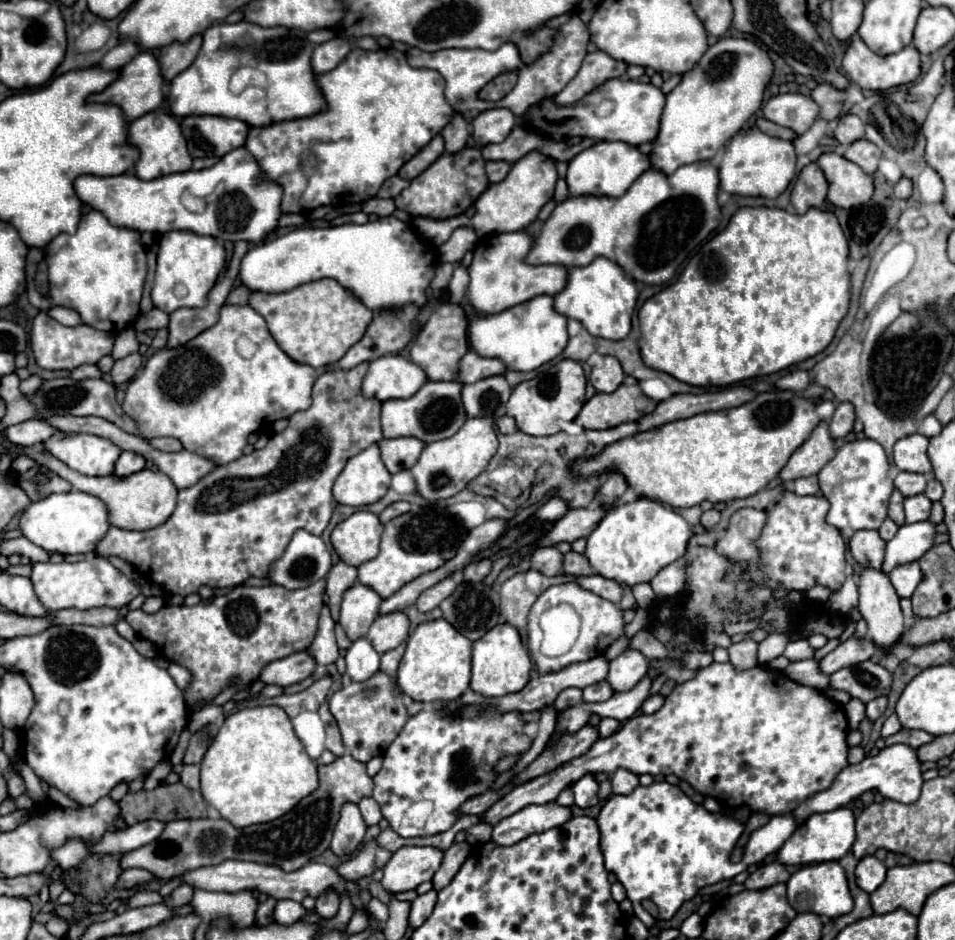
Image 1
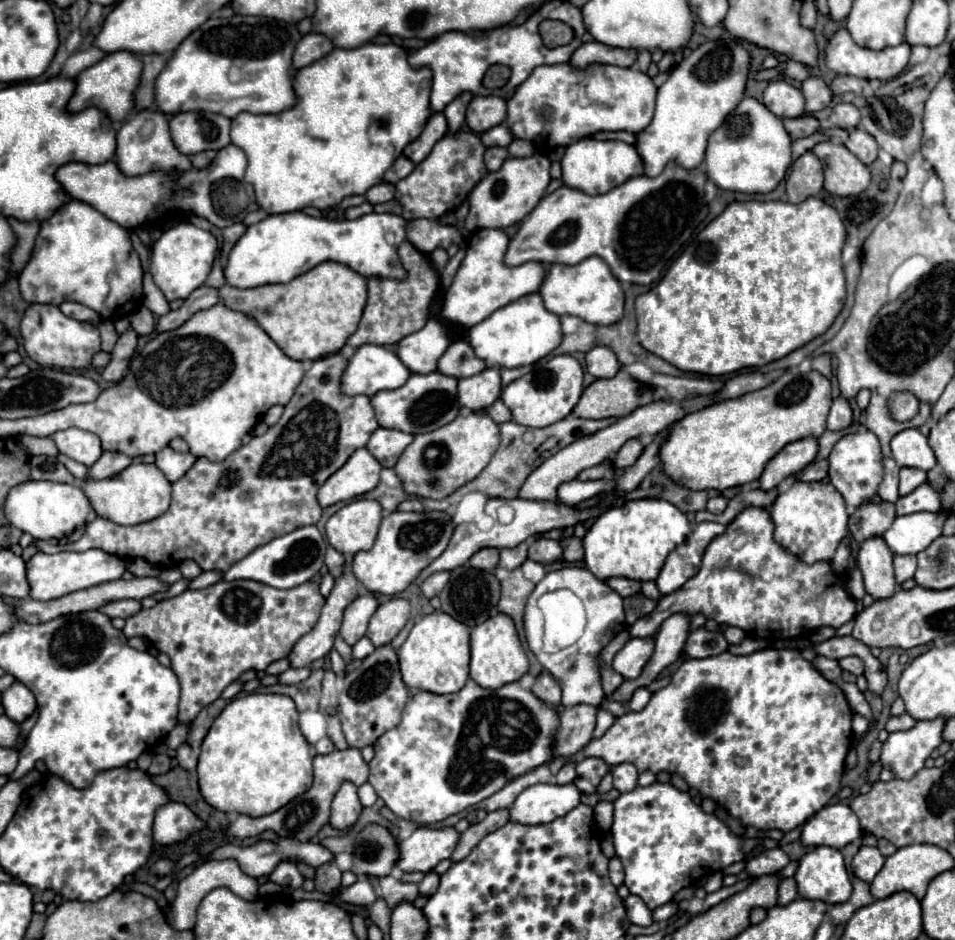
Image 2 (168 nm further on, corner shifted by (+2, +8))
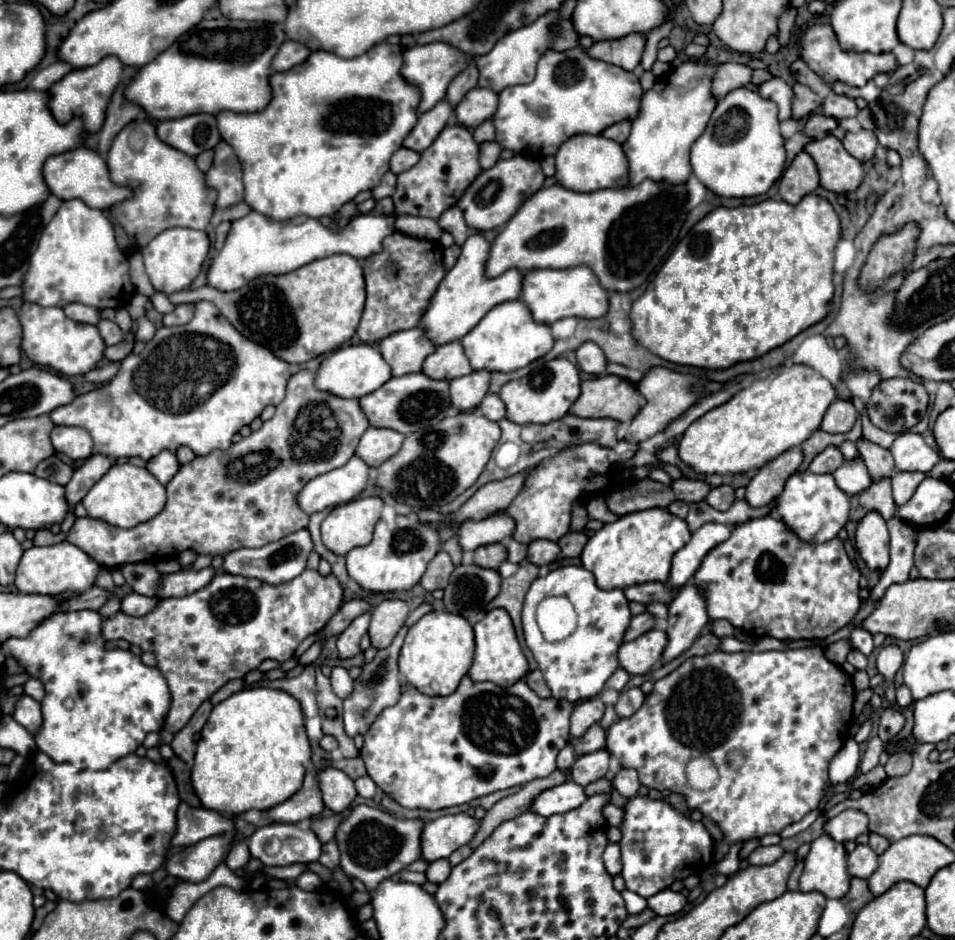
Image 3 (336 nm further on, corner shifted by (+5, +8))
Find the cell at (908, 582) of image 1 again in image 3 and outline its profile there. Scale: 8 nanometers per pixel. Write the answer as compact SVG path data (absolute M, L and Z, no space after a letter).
M893 517L889 523L891 533L891 561L885 573L881 573L879 583L871 591L869 599L877 601L883 597L889 585L903 583L909 579L909 571L913 569L913 549L915 549L915 535L913 529L907 527L899 517Z

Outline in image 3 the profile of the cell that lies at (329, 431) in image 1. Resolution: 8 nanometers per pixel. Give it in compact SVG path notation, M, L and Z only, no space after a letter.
M303 369L295 373L289 379L285 399L277 405L277 413L273 415L273 419L265 421L259 431L243 437L239 443L233 443L227 451L213 451L205 457L195 457L187 465L181 465L179 473L167 483L167 505L157 517L131 529L121 529L99 519L83 517L75 521L75 525L67 533L67 541L83 549L103 567L111 569L125 563L179 555L187 549L193 549L197 555L225 557L233 549L263 547L271 541L279 541L289 533L295 533L297 529L305 529L309 523L309 515L297 505L297 493L313 477L345 465L355 455L361 433L369 427L369 421L357 399L343 399L319 391L313 385L313 377L317 377L317 371Z

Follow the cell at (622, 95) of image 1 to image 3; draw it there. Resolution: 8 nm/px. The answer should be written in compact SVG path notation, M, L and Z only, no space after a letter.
M575 47L563 53L549 49L537 63L537 75L527 85L513 85L499 93L499 107L493 115L493 125L497 129L497 143L503 149L511 149L517 155L525 155L531 159L545 159L547 155L555 155L559 145L577 133L593 133L599 135L613 123L633 119L639 111L639 101L643 97L643 89L635 73L625 71L617 65L591 59L583 47Z

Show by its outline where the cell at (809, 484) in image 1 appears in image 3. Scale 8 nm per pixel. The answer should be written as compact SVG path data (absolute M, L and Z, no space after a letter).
M827 447L823 453L819 453L811 465L809 471L811 473L833 473L837 467L843 465L843 455L837 447Z

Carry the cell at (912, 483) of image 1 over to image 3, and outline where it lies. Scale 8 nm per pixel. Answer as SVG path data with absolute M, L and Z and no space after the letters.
M897 471L897 473L891 477L891 487L893 487L893 499L895 499L895 503L897 503L897 505L907 503L907 501L913 497L917 485L919 485L923 479L925 479L925 473L917 473L917 471L915 471L915 473Z

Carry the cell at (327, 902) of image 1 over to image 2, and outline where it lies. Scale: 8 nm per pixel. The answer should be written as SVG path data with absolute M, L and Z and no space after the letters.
M334 861L324 863L316 869L316 877L314 877L316 889L322 893L332 893L340 887L340 877L342 877L342 871L338 869L338 865Z

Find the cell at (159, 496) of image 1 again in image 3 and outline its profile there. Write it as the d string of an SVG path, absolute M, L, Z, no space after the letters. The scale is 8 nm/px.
M131 463L113 465L83 497L83 507L87 515L93 519L101 519L115 527L135 527L143 521L153 519L165 507L165 487L143 467L135 467Z

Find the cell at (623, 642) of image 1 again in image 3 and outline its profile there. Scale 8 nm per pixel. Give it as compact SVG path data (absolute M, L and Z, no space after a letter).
M767 515L735 525L731 537L705 555L691 583L705 595L707 615L711 619L727 619L733 627L739 627L757 637L795 641L823 639L845 627L861 605L859 577L859 569L851 565L843 543L837 537L813 547L789 533L783 521L775 519L773 515Z

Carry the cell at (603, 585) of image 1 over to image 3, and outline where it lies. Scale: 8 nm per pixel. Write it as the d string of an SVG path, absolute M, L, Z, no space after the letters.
M641 583L641 585L631 585L627 589L623 589L625 597L629 601L637 601L637 603L651 603L651 601L669 601L669 589L665 587L665 583Z

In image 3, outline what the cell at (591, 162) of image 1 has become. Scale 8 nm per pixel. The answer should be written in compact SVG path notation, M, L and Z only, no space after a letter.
M575 135L565 141L557 155L557 181L573 191L589 193L607 187L625 187L629 183L629 163L625 161L625 153L619 143L605 139L603 135Z

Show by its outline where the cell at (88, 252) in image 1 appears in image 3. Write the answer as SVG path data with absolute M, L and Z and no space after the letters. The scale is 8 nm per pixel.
M81 199L63 201L51 223L43 229L21 289L25 301L41 307L83 303L99 311L125 307L135 293L127 255L117 247L109 217L99 209L87 207Z

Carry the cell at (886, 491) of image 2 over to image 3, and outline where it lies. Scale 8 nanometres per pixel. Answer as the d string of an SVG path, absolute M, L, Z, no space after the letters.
M859 439L857 449L859 449L873 481L879 481L879 479L893 475L895 465L893 465L893 455L889 449L883 449L883 447L867 441L867 439Z

